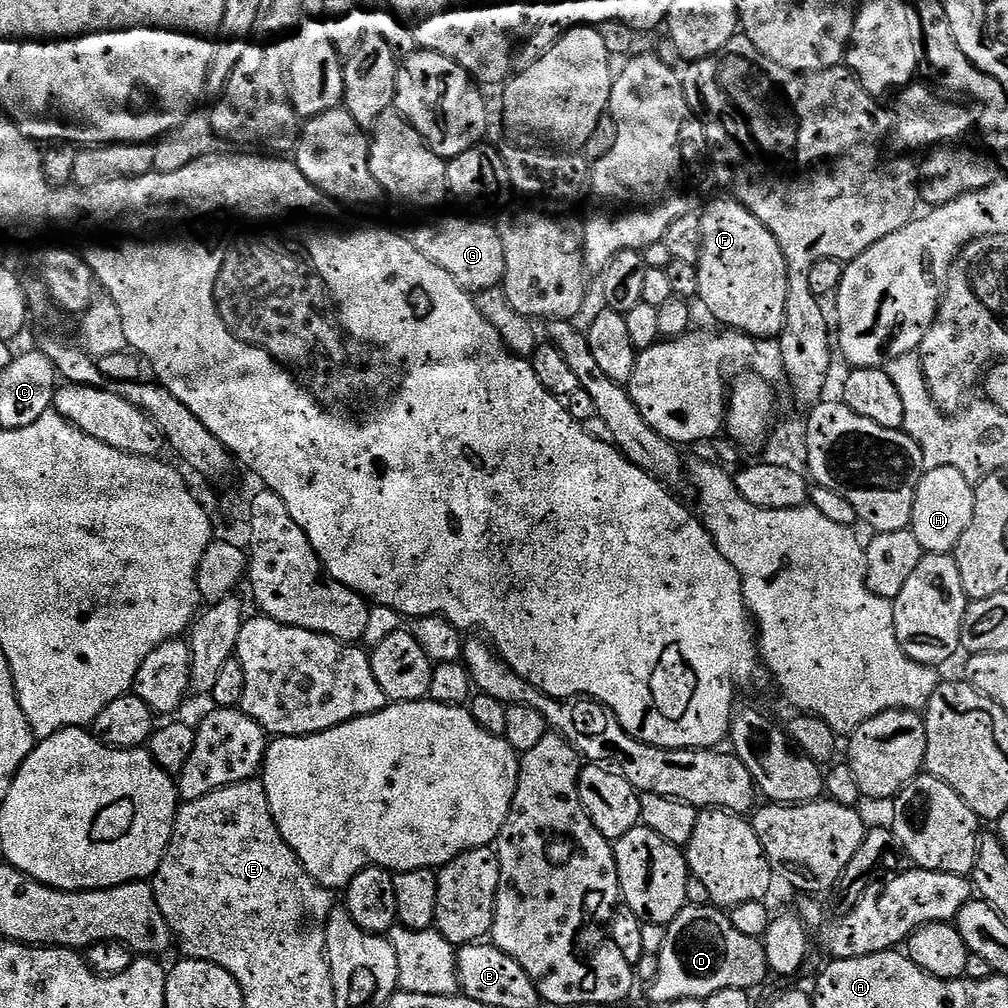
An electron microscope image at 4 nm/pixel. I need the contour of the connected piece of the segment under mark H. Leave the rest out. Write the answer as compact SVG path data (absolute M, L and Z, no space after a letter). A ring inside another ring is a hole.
M954 466L928 468L918 484L918 494L914 496L914 514L910 531L918 538L925 553L947 556L955 553L962 534L972 524L976 506L976 490L973 481L966 478Z

